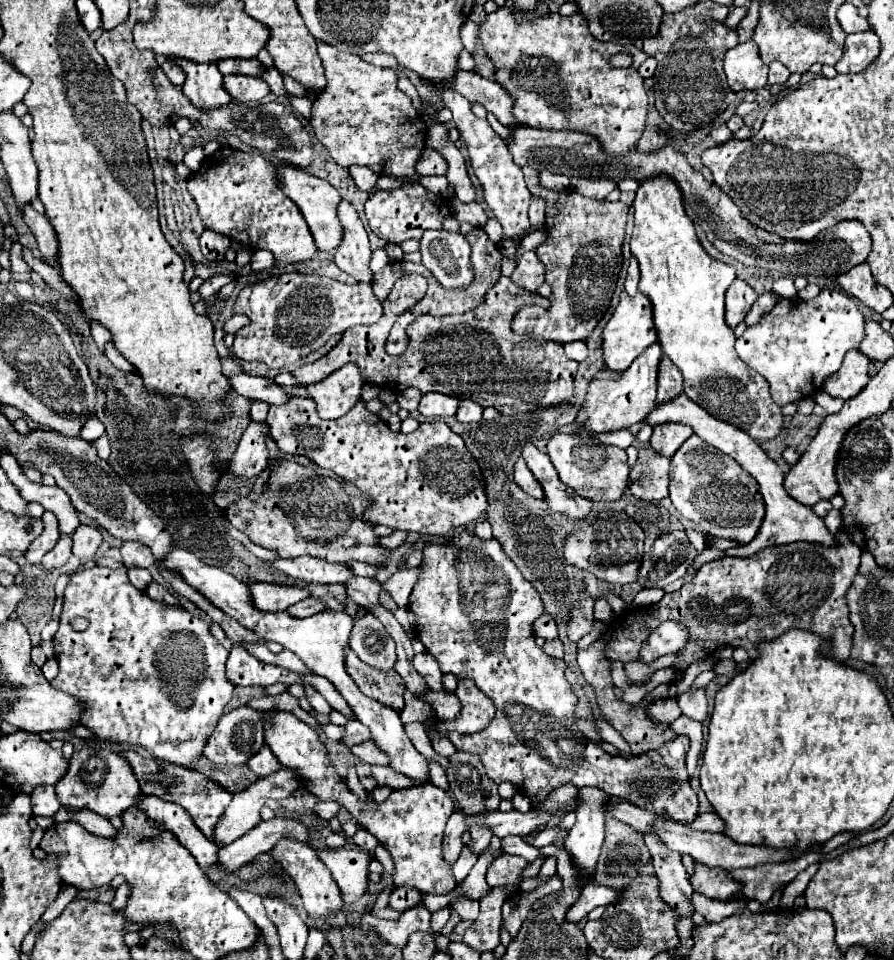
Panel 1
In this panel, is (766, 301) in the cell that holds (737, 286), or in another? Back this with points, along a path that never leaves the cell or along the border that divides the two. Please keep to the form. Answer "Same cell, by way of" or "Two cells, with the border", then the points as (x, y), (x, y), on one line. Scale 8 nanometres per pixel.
Two cells, with the border (744, 322), (744, 319), (746, 318), (748, 311), (751, 309), (751, 306), (756, 302), (756, 299), (758, 299), (759, 296)

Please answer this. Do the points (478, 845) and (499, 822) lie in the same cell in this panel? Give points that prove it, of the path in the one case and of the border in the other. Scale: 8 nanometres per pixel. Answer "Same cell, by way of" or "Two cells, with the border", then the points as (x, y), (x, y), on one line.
Two cells, with the border (469, 831), (474, 825), (484, 824), (487, 825), (487, 828), (491, 829), (493, 836)

